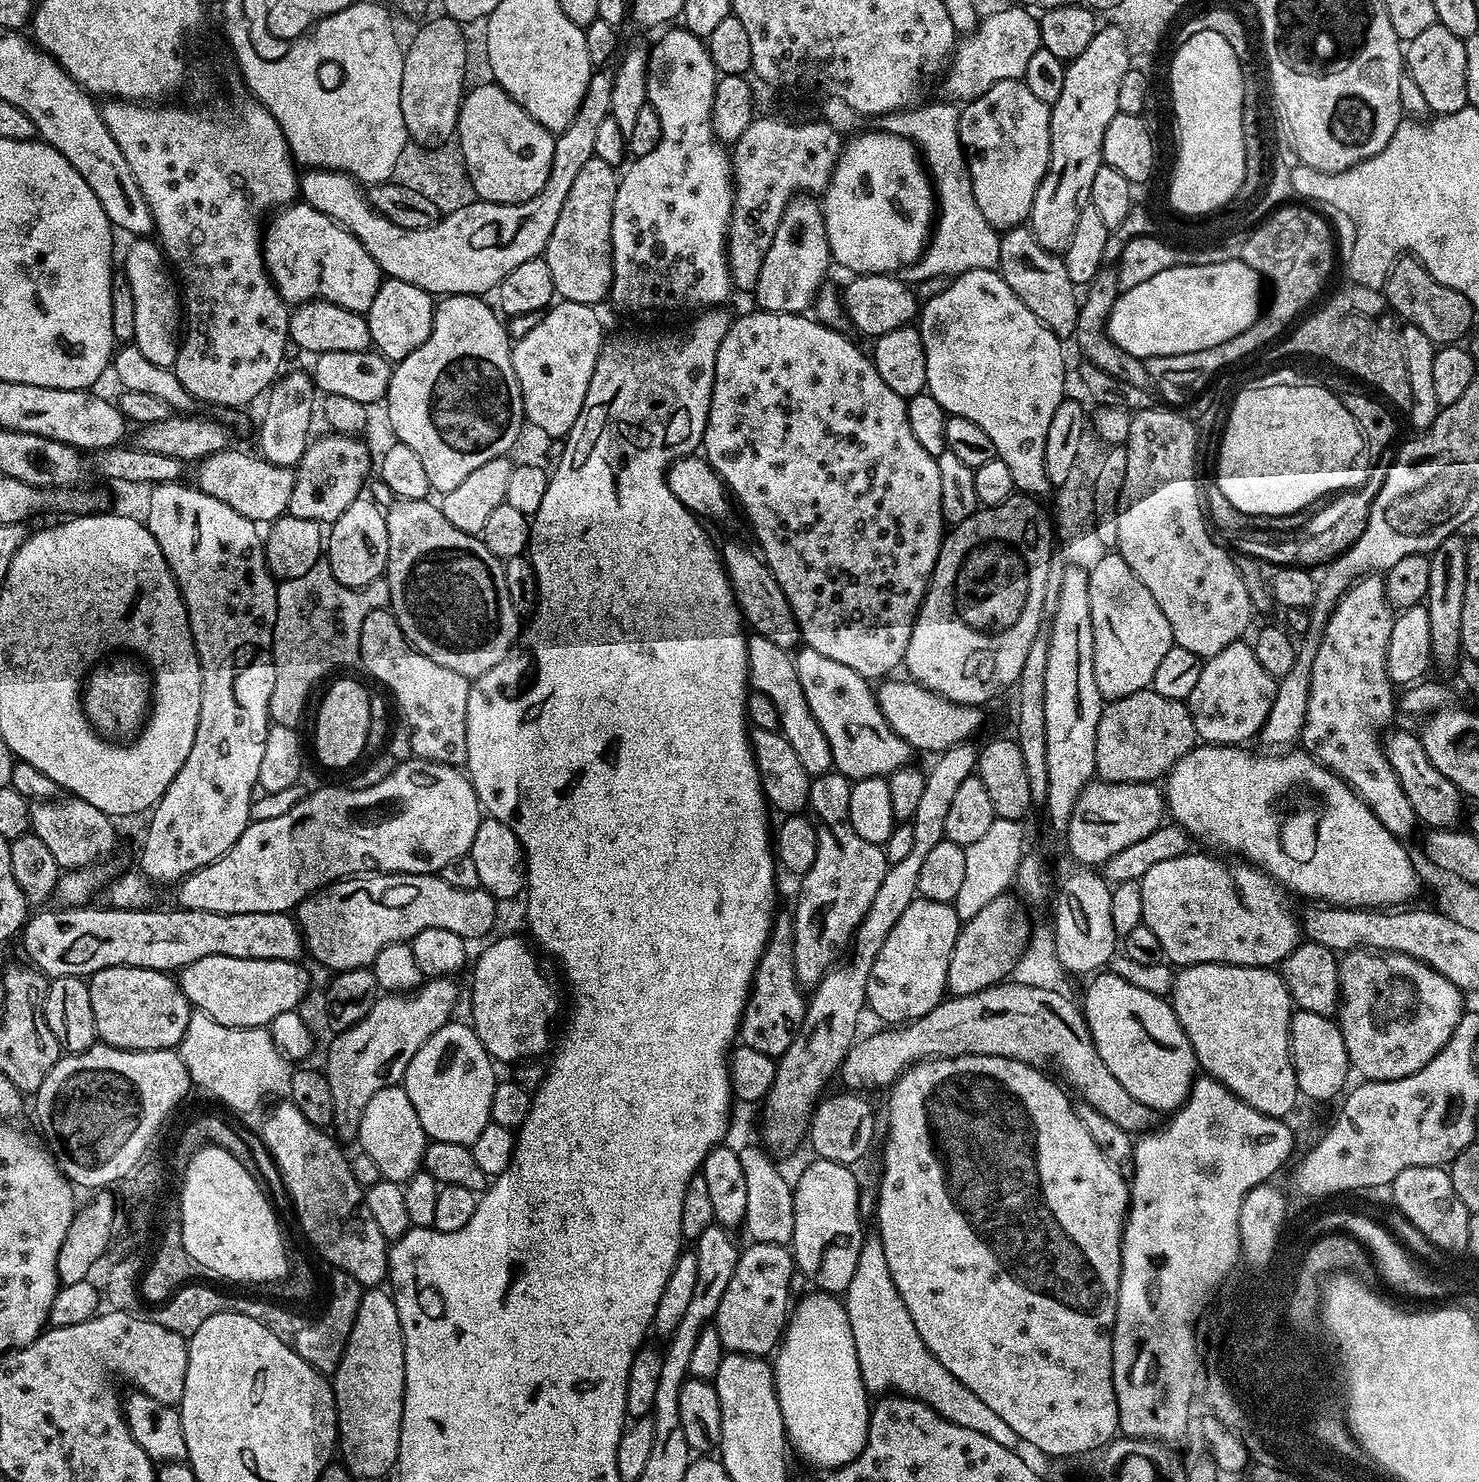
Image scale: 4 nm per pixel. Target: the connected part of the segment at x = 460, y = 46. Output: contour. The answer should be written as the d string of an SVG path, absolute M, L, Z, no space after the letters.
M440 14L437 20L431 20L419 25L417 37L410 48L404 50L402 66L402 118L406 122L406 130L415 143L429 146L439 145L454 136L460 113L460 101L463 100L466 91L464 75L467 44L463 27L451 16Z

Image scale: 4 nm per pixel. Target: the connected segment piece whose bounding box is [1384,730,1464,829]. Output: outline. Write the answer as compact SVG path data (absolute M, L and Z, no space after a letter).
M1391 732L1385 737L1384 752L1394 772L1398 774L1402 783L1403 792L1411 802L1417 819L1427 827L1449 828L1457 825L1458 818L1462 812L1463 793L1457 790L1452 782L1444 774L1435 769L1434 764L1426 755L1421 740L1417 733Z

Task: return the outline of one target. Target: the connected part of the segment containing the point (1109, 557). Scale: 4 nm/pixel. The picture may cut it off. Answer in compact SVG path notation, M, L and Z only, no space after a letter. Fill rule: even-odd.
M1108 550L1102 562L1094 569L1088 570L1088 593L1090 594L1090 622L1094 638L1094 682L1098 686L1101 697L1105 701L1126 698L1126 694L1134 694L1138 690L1149 687L1154 678L1154 670L1158 670L1166 650L1174 647L1170 622L1166 622L1166 614L1158 610L1158 602L1138 582L1138 574L1126 566L1126 562L1115 550Z

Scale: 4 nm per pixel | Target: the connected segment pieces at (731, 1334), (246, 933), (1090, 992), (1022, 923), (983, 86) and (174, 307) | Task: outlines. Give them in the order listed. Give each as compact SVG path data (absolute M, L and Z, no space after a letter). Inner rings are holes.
M755 1242L749 1245L749 1248L745 1247L741 1251L738 1266L734 1266L734 1278L730 1278L730 1286L726 1286L726 1294L722 1294L722 1302L718 1302L714 1326L719 1332L719 1337L722 1338L725 1353L741 1352L747 1356L767 1357L777 1351L790 1315L794 1261L791 1251L785 1245Z
M60 906L57 912L44 912L48 910L40 910L37 914L29 915L23 929L24 936L24 952L27 963L38 971L44 973L49 978L58 976L79 976L81 978L91 978L98 970L106 970L114 966L126 966L127 968L149 968L155 972L175 973L181 968L185 968L190 962L198 962L198 958L206 958L214 954L222 954L230 958L262 958L263 960L285 960L286 962L300 962L305 959L306 949L304 946L304 935L300 933L300 926L295 919L287 912L271 912L270 914L214 914L213 912L203 912L202 910L194 910L193 908L177 907L176 912L152 912L153 910L145 910L143 908L131 908L130 910L122 910L121 908L109 908L101 906L101 908L92 908L93 906Z
M1110 970L1101 971L1099 974L1093 975L1089 980L1092 981L1089 982L1088 989L1084 992L1084 1002L1082 1001L1083 1016L1085 1022L1088 1024L1093 1042L1096 1044L1098 1054L1102 1056L1102 1061L1105 1062L1107 1069L1109 1069L1118 1082L1126 1088L1127 1093L1132 1094L1133 1098L1145 1104L1153 1113L1159 1114L1159 1112L1164 1112L1163 1114L1171 1114L1175 1112L1176 1109L1183 1106L1185 1100L1188 1099L1188 1095L1192 1089L1192 1081L1198 1072L1198 1065L1196 1063L1194 1050L1190 1046L1190 1038L1186 1038L1186 1034L1174 1014L1171 1003L1163 996L1155 996L1154 994L1150 994L1147 990L1141 990L1139 986L1130 986L1130 982L1126 982L1124 978L1118 978Z
M1005 894L994 898L994 902L986 902L974 918L961 923L960 933L954 942L954 954L950 954L946 989L949 997L977 994L1001 983L1009 975L1029 937L1030 921L1024 917L1023 910L1015 895Z
M1027 7L1000 8L986 15L972 32L961 35L946 64L944 92L949 101L967 102L986 94L990 86L1018 80L1026 74L1030 57L1042 47L1040 21ZM948 68L948 73L947 72Z
M136 238L131 243L124 252L122 275L128 280L134 296L133 341L137 350L150 358L154 366L172 368L182 343L182 292L170 275L166 257L155 239Z

